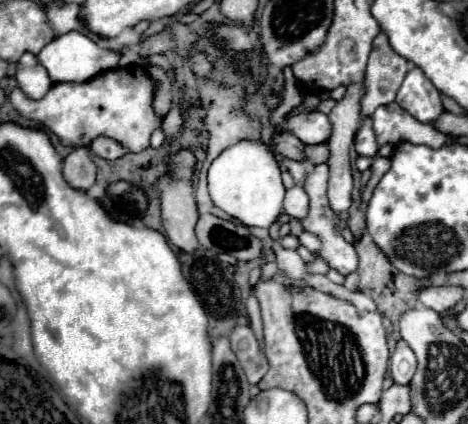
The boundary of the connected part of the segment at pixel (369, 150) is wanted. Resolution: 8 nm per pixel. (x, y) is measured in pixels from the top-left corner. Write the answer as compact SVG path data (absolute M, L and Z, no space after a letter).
M363 123L357 131L357 137L355 137L355 149L361 157L375 157L377 151L379 151L379 145L377 145L377 139L375 139L375 133L371 129L369 123Z

